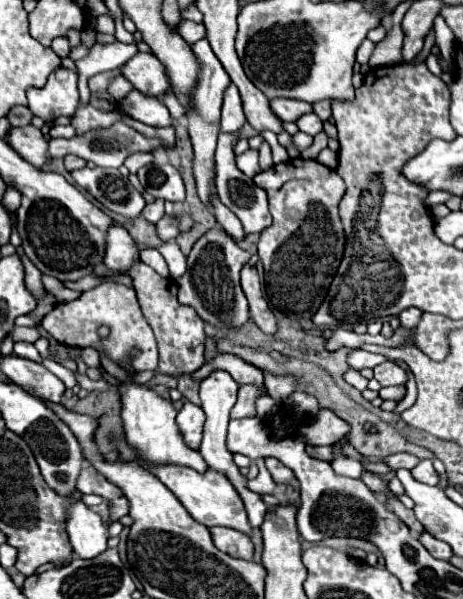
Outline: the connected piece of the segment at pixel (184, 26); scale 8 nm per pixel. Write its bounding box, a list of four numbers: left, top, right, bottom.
[179,21,205,43]

